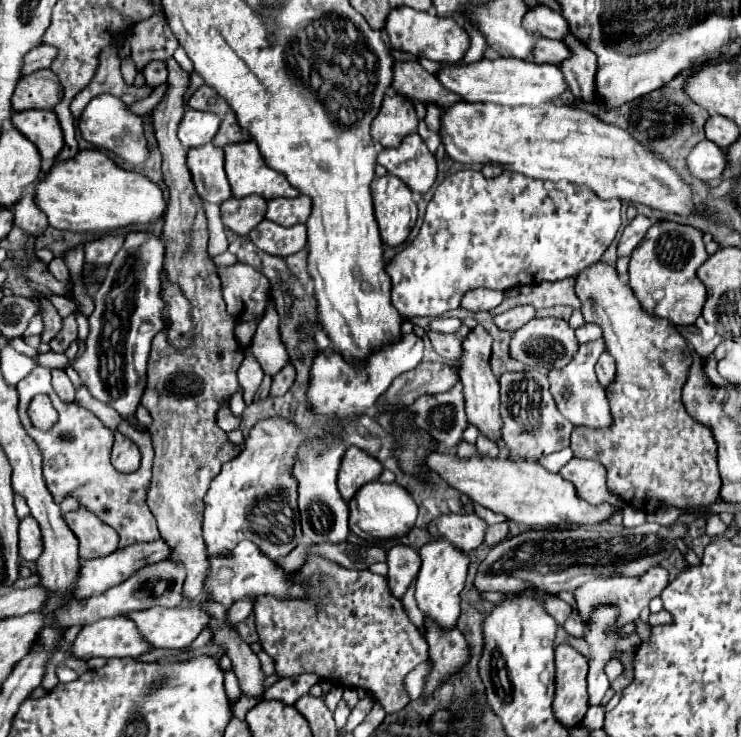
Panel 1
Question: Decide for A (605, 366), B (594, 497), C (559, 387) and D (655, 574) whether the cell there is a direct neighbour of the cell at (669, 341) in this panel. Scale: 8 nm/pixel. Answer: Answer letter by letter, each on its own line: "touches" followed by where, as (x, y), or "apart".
A: touches (614, 367)
B: touches (606, 475)
C: touches (610, 412)
D: apart

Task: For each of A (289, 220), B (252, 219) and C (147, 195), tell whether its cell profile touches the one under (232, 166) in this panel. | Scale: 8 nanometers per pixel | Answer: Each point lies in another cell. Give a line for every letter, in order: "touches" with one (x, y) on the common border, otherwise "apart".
A: touches (283, 196)
B: touches (249, 194)
C: apart

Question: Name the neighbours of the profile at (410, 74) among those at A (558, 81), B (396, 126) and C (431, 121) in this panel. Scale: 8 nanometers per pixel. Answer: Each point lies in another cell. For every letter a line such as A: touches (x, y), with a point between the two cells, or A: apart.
A: touches (447, 88)
B: touches (401, 93)
C: touches (435, 105)

